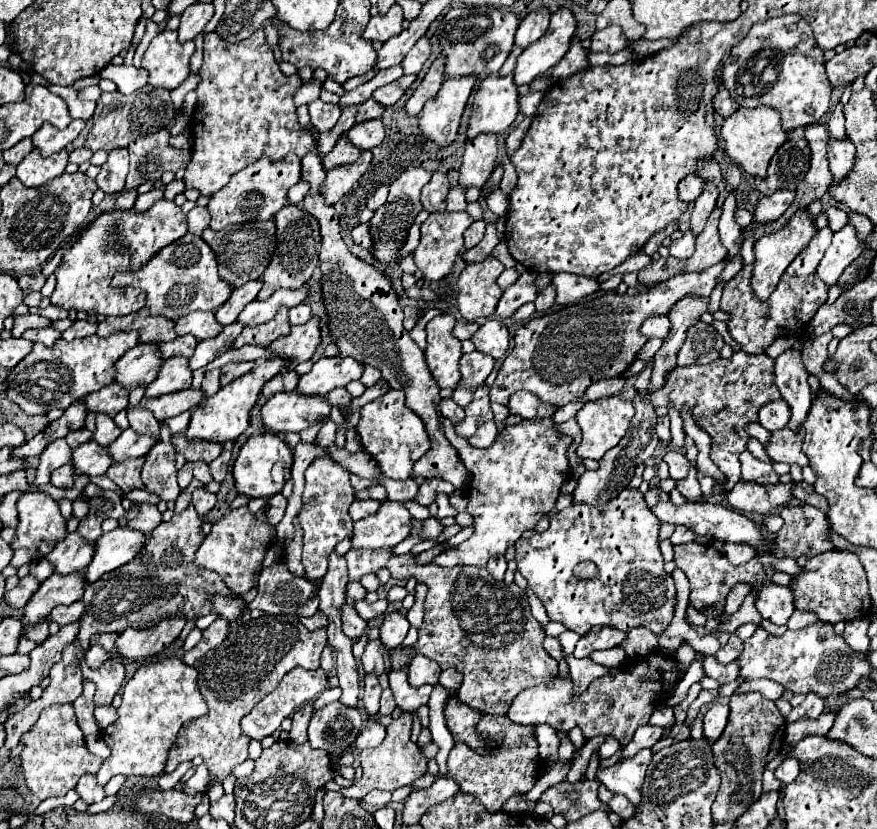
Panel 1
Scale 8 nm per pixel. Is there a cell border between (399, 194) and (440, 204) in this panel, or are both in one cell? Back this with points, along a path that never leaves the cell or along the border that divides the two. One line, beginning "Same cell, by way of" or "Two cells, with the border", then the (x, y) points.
Two cells, with the border (423, 208), (421, 202), (421, 190), (422, 187), (426, 185), (426, 183), (430, 182), (432, 174)

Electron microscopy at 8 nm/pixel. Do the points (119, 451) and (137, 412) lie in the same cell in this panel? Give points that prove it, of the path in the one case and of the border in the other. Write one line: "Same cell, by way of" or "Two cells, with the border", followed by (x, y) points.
Two cells, with the border (129, 428), (132, 428), (136, 433), (138, 433), (138, 435), (151, 435), (154, 436), (157, 440)

